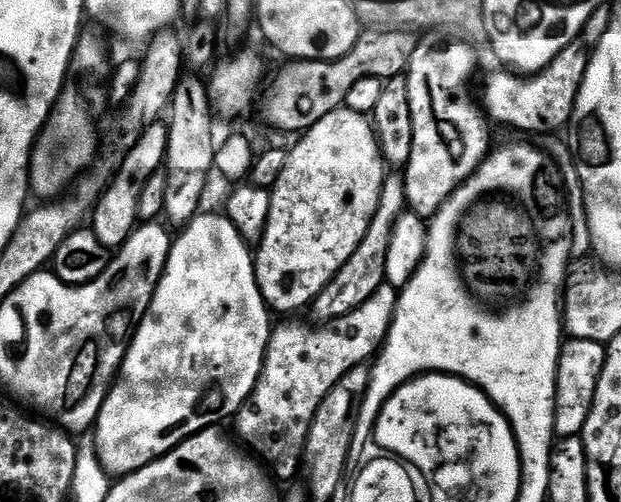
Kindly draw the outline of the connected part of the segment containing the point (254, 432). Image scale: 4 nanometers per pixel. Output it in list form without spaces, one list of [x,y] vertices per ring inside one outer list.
[[[383,284],[364,304],[352,312],[318,324],[322,326],[286,322],[271,329],[266,359],[262,361],[262,375],[238,411],[236,423],[239,436],[255,450],[253,453],[272,474],[274,469],[275,479],[297,476],[298,465],[302,458],[304,462],[308,450],[314,413],[320,408],[324,396],[328,396],[328,392],[332,392],[332,388],[336,388],[336,384],[345,374],[352,372],[352,368],[369,363],[369,358],[381,351],[394,321],[398,295],[395,287]]]

